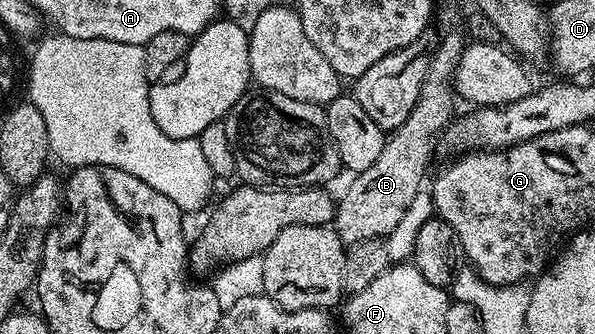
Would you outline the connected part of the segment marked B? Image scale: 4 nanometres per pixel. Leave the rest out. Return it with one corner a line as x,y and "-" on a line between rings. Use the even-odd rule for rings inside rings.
448,30
444,35
442,33
439,35
436,49
432,51
428,60
428,71
426,72
426,80
422,84
422,92
418,96
410,116
406,116
404,123
387,135
382,156
378,156
378,160
374,160
374,164
370,164
370,168
355,175
351,179
353,182
345,188
344,195
339,195
334,228
346,244
371,238
383,239
390,232
394,232
396,225
402,221
406,208
410,208
414,196
421,193
423,186
420,185
424,182
424,173
428,170
428,164
432,160
432,149
436,146
436,134
443,135
454,118
454,113
452,114
454,75
465,45
466,38
463,38
456,30

